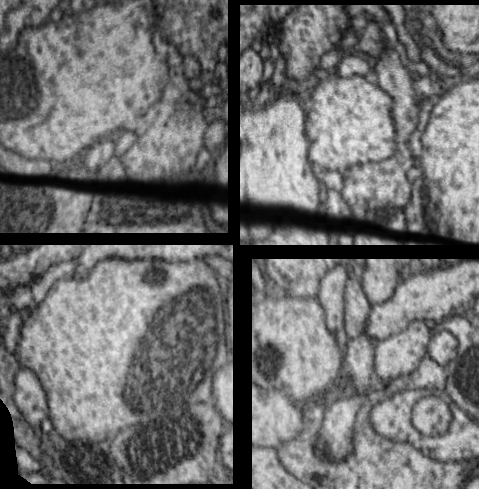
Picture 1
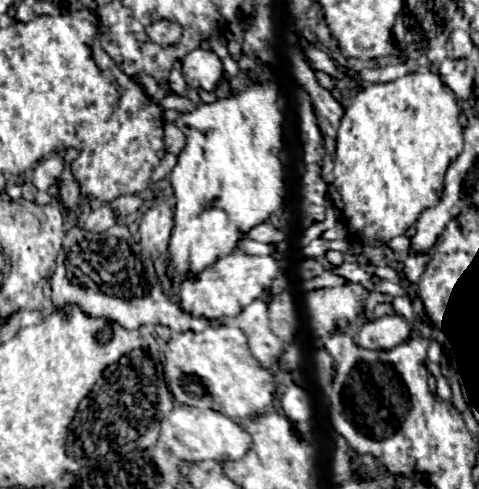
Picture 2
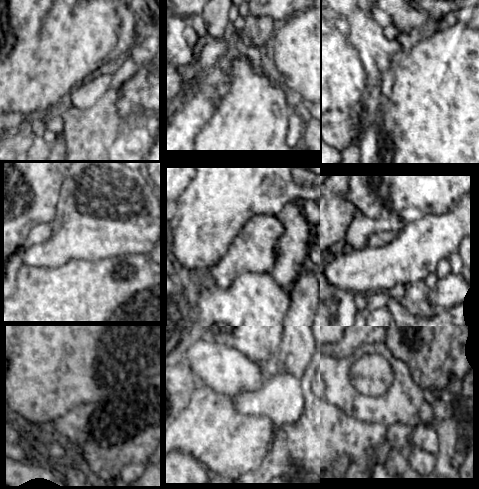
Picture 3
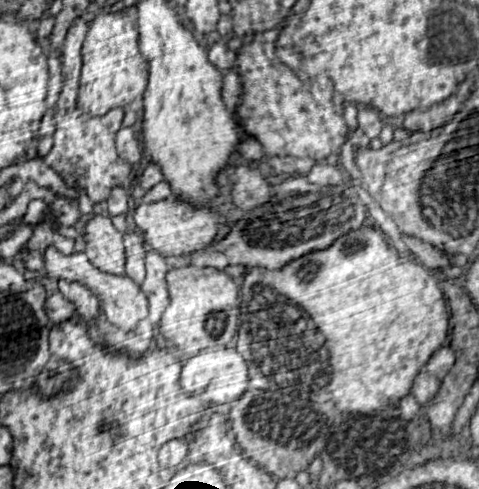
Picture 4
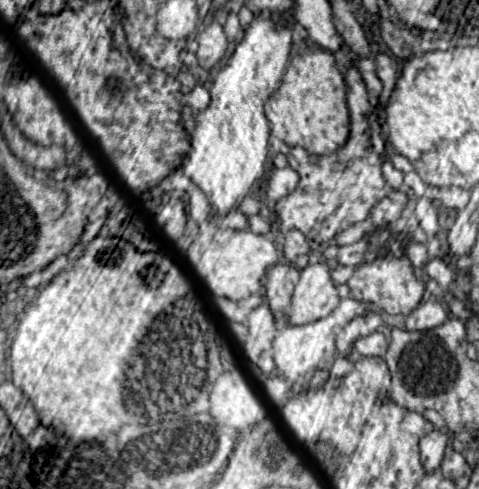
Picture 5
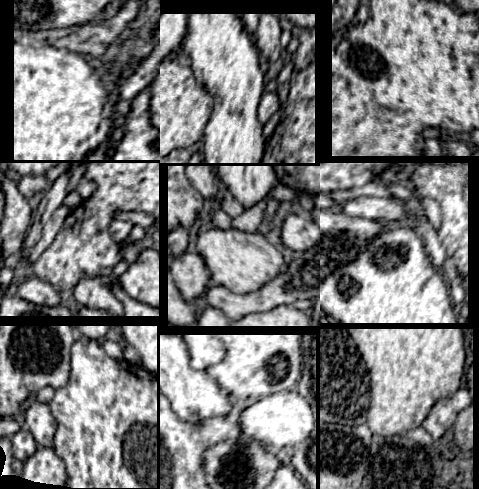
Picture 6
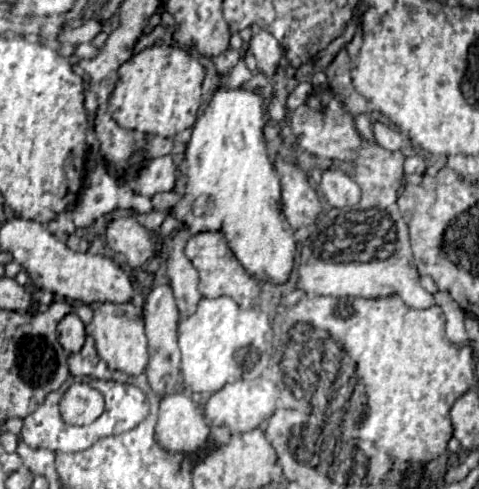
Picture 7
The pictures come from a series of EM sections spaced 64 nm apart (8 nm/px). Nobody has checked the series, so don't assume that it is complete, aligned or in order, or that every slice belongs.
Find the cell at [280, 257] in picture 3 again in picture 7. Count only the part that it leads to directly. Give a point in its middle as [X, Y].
[183, 278]

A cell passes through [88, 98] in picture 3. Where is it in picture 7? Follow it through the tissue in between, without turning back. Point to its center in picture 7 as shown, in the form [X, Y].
[389, 139]

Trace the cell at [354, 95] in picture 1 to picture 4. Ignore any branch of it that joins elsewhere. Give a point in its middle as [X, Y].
[111, 70]

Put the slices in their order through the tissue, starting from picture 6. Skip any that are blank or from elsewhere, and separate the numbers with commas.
6, 5, 4, 2, 1, 7, 3

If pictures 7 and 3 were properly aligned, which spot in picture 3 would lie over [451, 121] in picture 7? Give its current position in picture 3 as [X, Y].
[20, 76]

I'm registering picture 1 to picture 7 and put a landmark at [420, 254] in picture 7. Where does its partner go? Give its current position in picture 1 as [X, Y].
[76, 224]

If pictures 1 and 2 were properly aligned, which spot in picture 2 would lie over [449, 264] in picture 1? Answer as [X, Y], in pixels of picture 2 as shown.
[336, 277]

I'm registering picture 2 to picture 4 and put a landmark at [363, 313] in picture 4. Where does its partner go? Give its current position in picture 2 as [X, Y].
[47, 382]

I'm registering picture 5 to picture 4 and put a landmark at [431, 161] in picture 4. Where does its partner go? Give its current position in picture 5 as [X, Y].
[29, 203]

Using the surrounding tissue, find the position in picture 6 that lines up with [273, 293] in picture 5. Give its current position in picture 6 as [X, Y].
[196, 288]

